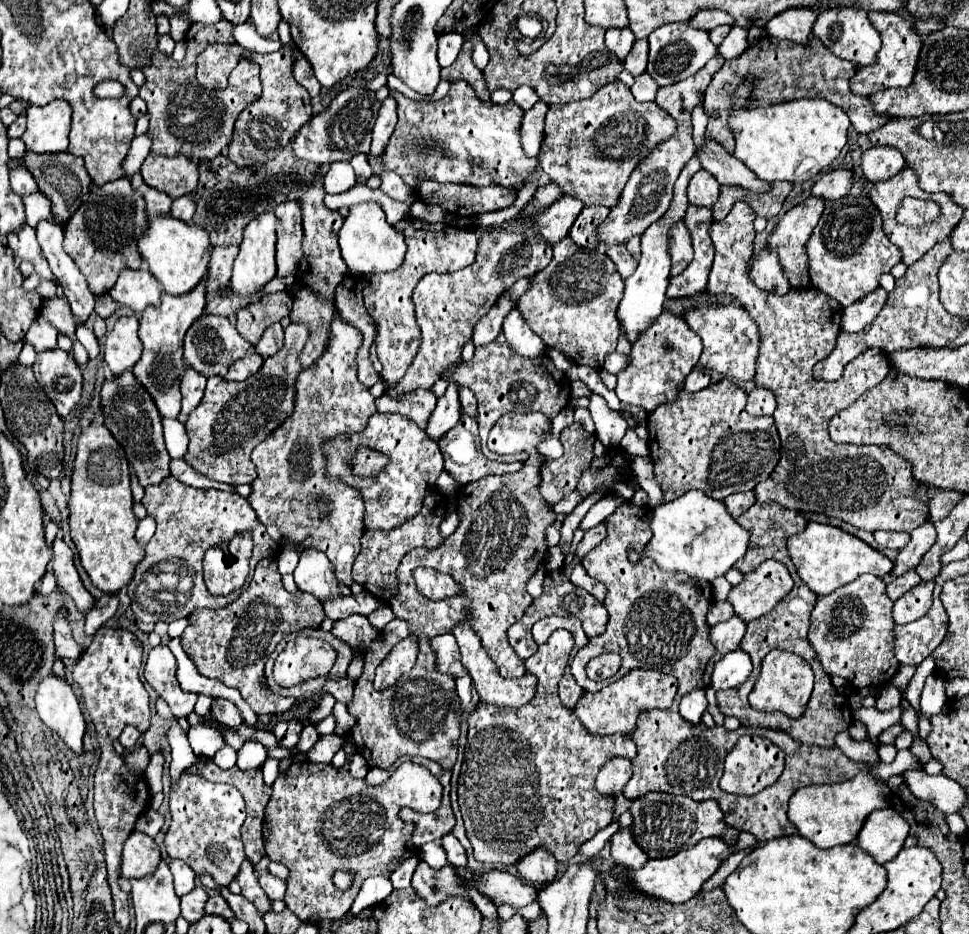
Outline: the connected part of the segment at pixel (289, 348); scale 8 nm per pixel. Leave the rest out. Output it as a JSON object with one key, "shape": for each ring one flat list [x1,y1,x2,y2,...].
{"shape":[[291,322,285,328,283,348,265,360,261,372,245,382,229,382,225,378,207,380,207,390,201,404,189,414,185,422,187,434,191,434,191,446,185,454,189,462,203,476,225,484,249,484,255,480,255,466,249,460,251,450,271,434,295,406,295,380,301,372,299,354,307,342,307,324]]}

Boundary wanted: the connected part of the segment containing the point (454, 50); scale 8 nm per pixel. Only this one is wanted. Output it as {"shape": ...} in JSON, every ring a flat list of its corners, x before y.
{"shape":[[441,34,439,36,439,54,437,54,437,60,439,60,439,66,441,68,447,68,455,62,459,50,461,50,461,44,463,44,463,36,459,34]]}

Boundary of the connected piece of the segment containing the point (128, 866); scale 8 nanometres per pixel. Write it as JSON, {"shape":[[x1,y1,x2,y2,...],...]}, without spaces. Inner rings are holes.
{"shape":[[133,832,123,846,123,878,143,878,157,870,161,862,161,852,155,840,143,832]]}

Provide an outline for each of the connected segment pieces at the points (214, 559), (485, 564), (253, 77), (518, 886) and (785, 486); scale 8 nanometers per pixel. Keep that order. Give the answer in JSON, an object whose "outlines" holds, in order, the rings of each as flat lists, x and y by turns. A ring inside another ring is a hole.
{"outlines":[[[237,534,227,546,211,546,203,556,203,578,211,594,231,594,245,584,252,555,252,536]],[[507,412,495,422,495,426,491,428,489,438,487,438,488,448,500,455,508,455,508,449,525,450,525,452,529,452,529,462,525,462,525,466,515,474,485,476,477,482,469,482,467,486,463,486,459,490,459,508,457,508,457,514,461,518,459,528,449,538,445,538,445,544,441,544,439,548,433,548,433,550,417,548,417,550,411,550,403,558,403,562,399,564,399,570,397,570,399,592,397,592,397,596,393,596,389,600,389,606,391,606,391,610,395,612,397,618,407,620,411,624,411,628,415,628,415,632,423,632,425,636,431,636,431,638,435,638,439,634,445,634,445,632,451,632,451,628,459,620,469,616,471,622,473,622,473,630,479,634,479,638,481,638,485,650,489,652,489,656,493,656,493,660,495,660,495,664,497,664,503,678,519,678,519,676,525,674,523,660,519,660,515,656,513,648,507,642,507,628,523,616,523,612,529,608,529,604,533,600,525,586,527,586,529,578,537,572,539,564,545,562,547,544,545,544,545,538,543,538,543,530,547,526,551,526,557,518,557,516,551,516,549,504,539,494,539,468,541,468,543,460,539,458,535,448,549,434,551,434,551,420,547,420,539,412,529,412,529,414],[419,566,451,574,453,580,463,586,465,594,459,594,459,596,449,598,449,600,427,600,417,590,415,580,413,580,413,570,419,568]],[[224,19,214,25,193,23,187,32,187,56,183,62,175,62,173,58,155,52,153,64,143,68,147,84,139,90,139,96,145,100,151,116,149,132,153,136,153,152,165,156,185,154,199,162,219,156,223,148,233,140,235,120,247,108,247,104,261,96,259,66,249,58,241,58,231,72,228,86,224,90,205,90,195,78,197,54,201,54,210,44,235,43,232,30,232,24]],[[499,870,483,874,469,884,479,888,479,892,483,892,493,904,505,902,515,908,523,908,529,902,535,902,535,892,537,892,537,888,527,886,519,878,515,878,507,872,499,872]],[[739,202,735,204,733,212,725,220,713,222,709,226,709,236,715,246,715,260,709,274,707,292,709,296,717,296,717,294,733,296,757,322,761,332,761,356,757,362,755,380,759,386,769,388,777,398,777,410,773,418,783,446,781,460,773,470,773,474,769,476,769,480,757,484,755,488,757,502,777,502,785,508,793,508,799,512,819,512,825,516,835,516,867,532,877,532,877,530,913,532,919,524,925,522,929,512,927,512,927,504,913,498,917,482,913,478,909,460,901,458,887,447,835,444,827,432,827,424,831,416,835,416,835,412,853,404,859,398,859,394,863,394,869,388,875,388,887,376,887,372,891,370,891,364,887,362,887,354,878,348,870,348,846,365,843,376,837,382,817,382,811,376,811,368,815,366,815,362,823,360,829,354,829,350,835,346,835,338,841,332,839,324,841,324,843,308,839,302,831,300,827,294,819,292,817,288,791,288,783,296,777,292,765,292,757,288,749,278,749,266,747,266,749,258,753,256,753,240,755,240,753,220,755,216,751,216,751,208]]]}

